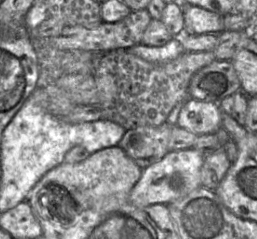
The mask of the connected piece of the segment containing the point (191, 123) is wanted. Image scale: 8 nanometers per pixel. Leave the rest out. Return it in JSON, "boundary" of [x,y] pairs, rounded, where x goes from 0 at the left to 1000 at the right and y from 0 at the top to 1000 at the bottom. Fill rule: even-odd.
{"boundary":[[[763,418],[716,423],[689,498],[689,523],[763,565],[840,556],[864,519],[852,435]]]}

